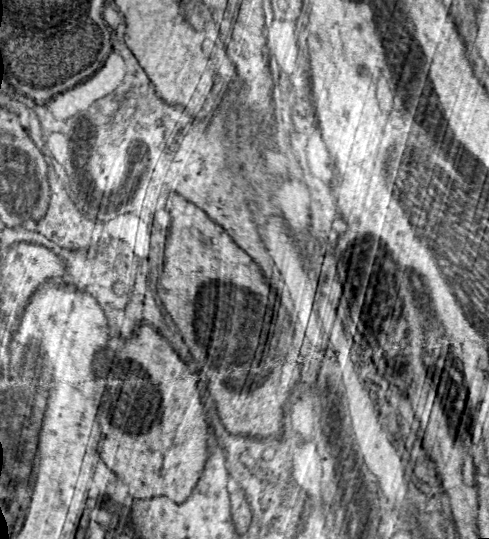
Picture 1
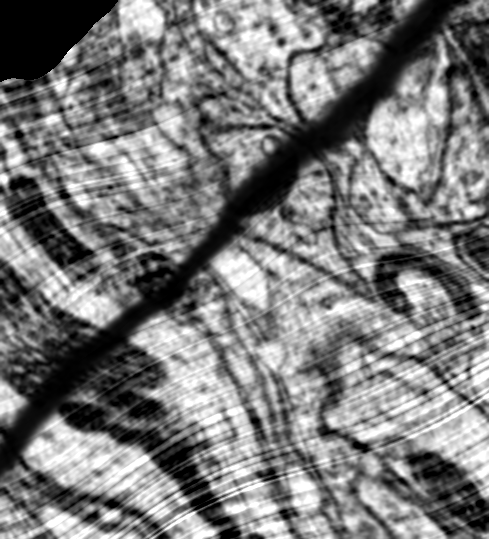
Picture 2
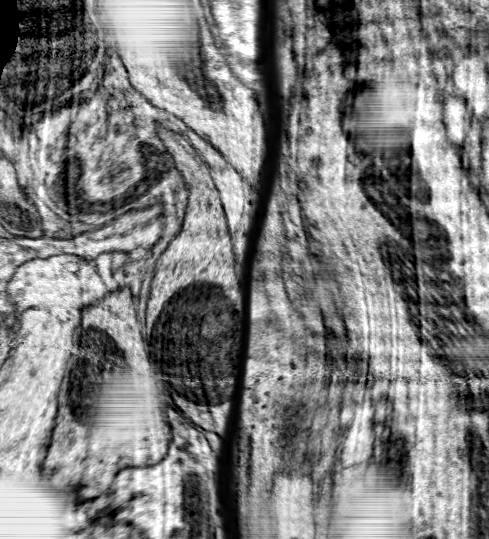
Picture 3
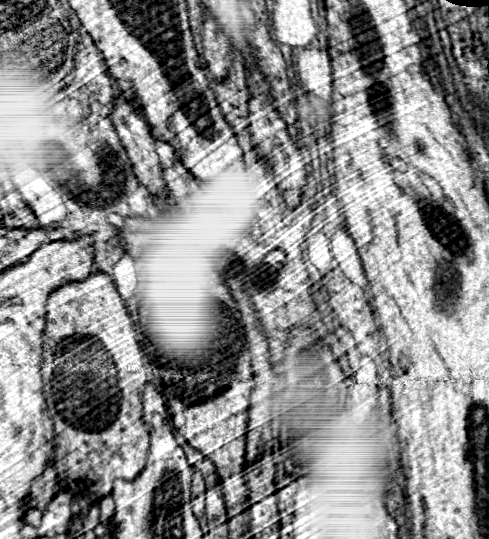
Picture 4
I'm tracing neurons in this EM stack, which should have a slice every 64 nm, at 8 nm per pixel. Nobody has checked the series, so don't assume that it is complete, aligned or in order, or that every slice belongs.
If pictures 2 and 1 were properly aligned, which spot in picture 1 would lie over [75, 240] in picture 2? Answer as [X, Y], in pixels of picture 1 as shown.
[431, 377]

